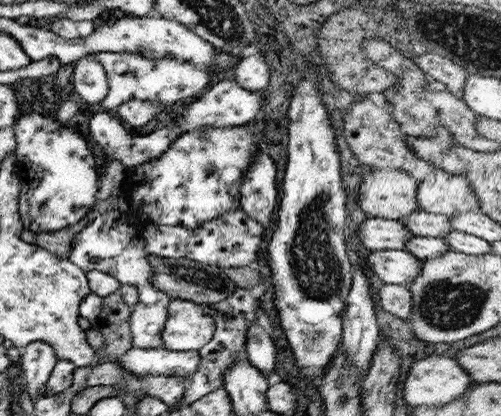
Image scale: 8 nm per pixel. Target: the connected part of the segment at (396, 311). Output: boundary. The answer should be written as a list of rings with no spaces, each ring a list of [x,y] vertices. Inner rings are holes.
[[[388,283],[380,285],[378,302],[386,312],[398,318],[408,320],[413,314],[413,294],[407,285]]]

